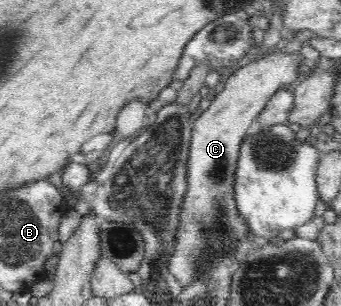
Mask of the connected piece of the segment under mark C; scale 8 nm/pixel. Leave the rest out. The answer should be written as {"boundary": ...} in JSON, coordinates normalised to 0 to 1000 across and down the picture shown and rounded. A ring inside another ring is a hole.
{"boundary":[[[792,180],[762,193],[757,206],[707,212],[704,232],[689,225],[666,255],[657,291],[636,304],[630,324],[619,330],[610,356],[598,359],[587,379],[566,399],[560,435],[557,493],[551,513],[551,546],[545,546],[545,595],[551,595],[551,624],[534,644],[534,690],[528,690],[528,735],[516,742],[516,784],[507,824],[490,846],[490,869],[499,899],[507,899],[528,925],[528,938],[551,931],[566,915],[572,869],[581,866],[581,843],[572,840],[587,814],[604,804],[633,804],[633,810],[683,814],[692,827],[698,788],[727,768],[733,752],[721,735],[710,735],[716,719],[698,722],[704,696],[689,660],[689,559],[695,552],[704,477],[730,422],[748,412],[757,376],[768,369],[786,327],[804,304],[827,288],[856,284],[877,248],[880,180]]]}

